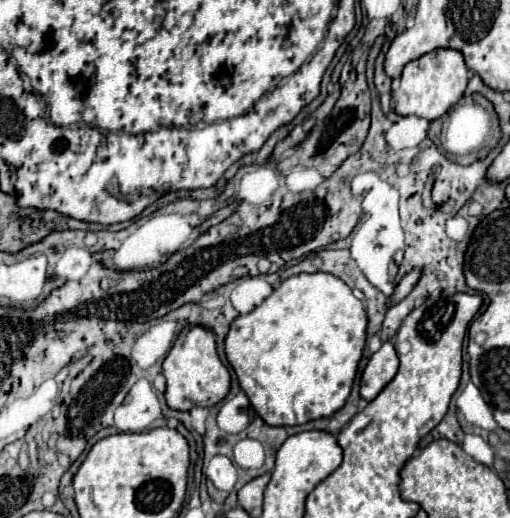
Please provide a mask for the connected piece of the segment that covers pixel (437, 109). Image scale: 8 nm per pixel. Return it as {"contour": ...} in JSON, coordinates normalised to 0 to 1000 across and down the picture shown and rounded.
{"contour":[[[851,95],[812,118],[804,118],[788,137],[784,172],[769,180],[773,214],[780,222],[820,222],[839,234],[867,226],[886,203],[898,199],[918,164],[918,129],[910,106],[894,95]]]}

